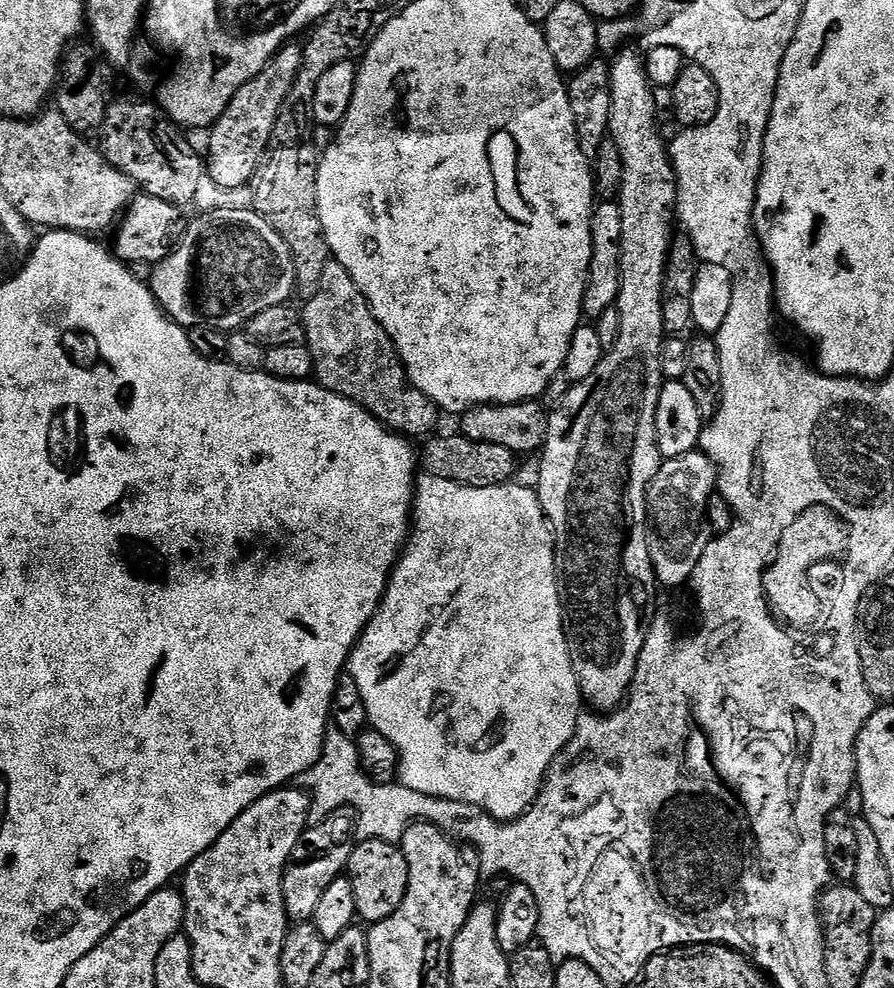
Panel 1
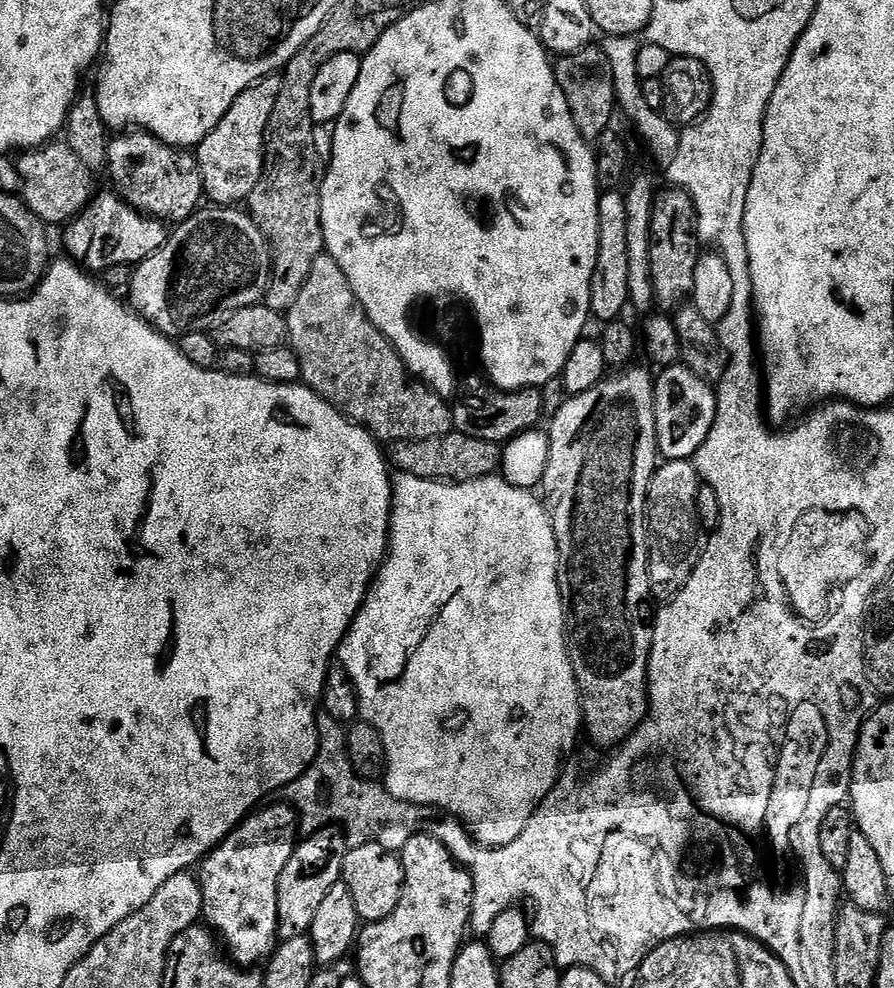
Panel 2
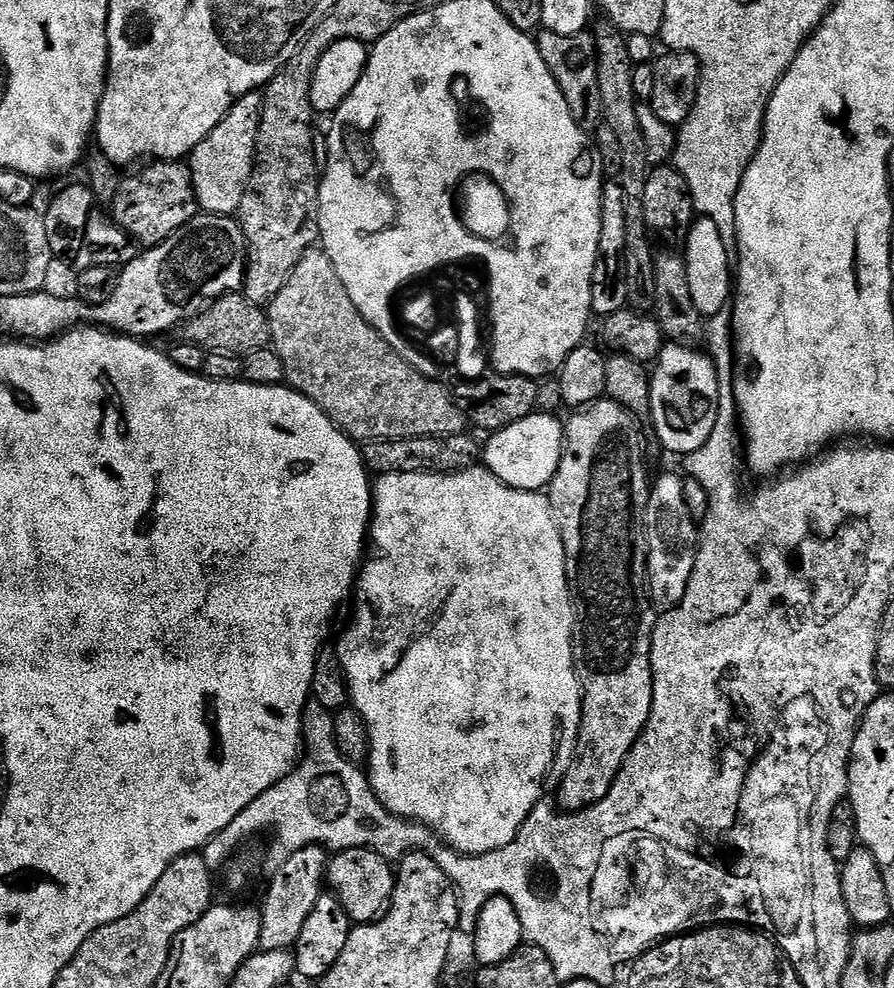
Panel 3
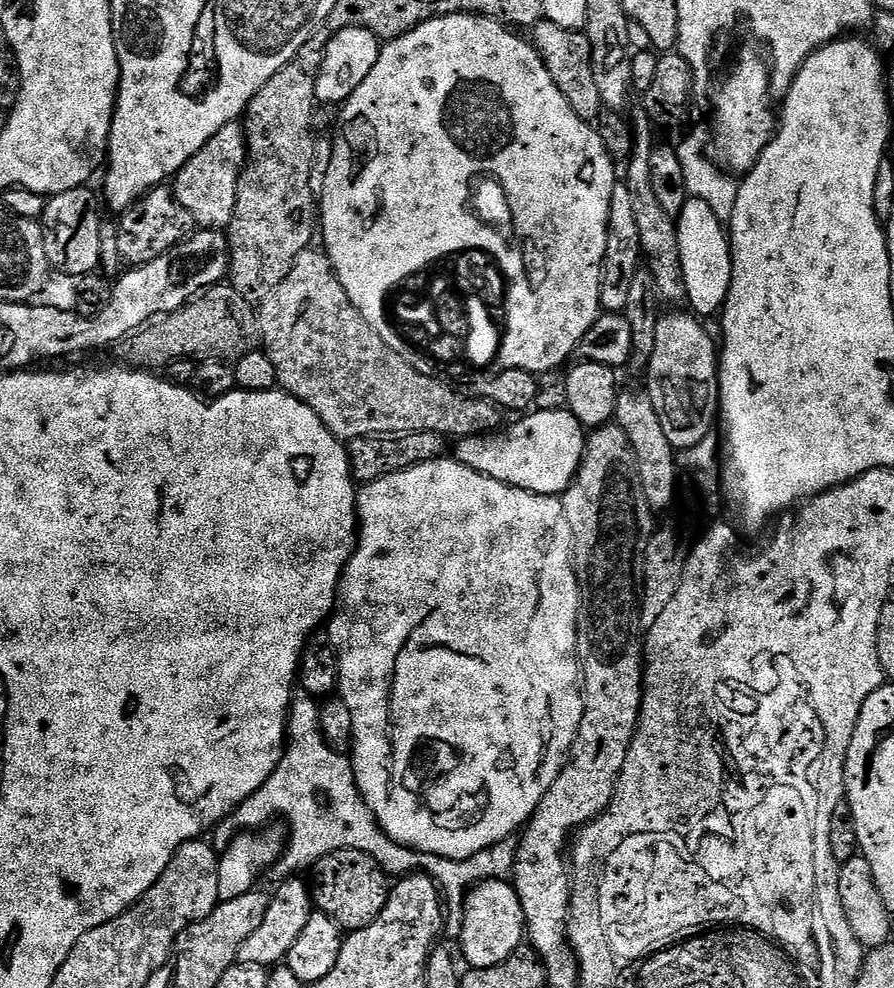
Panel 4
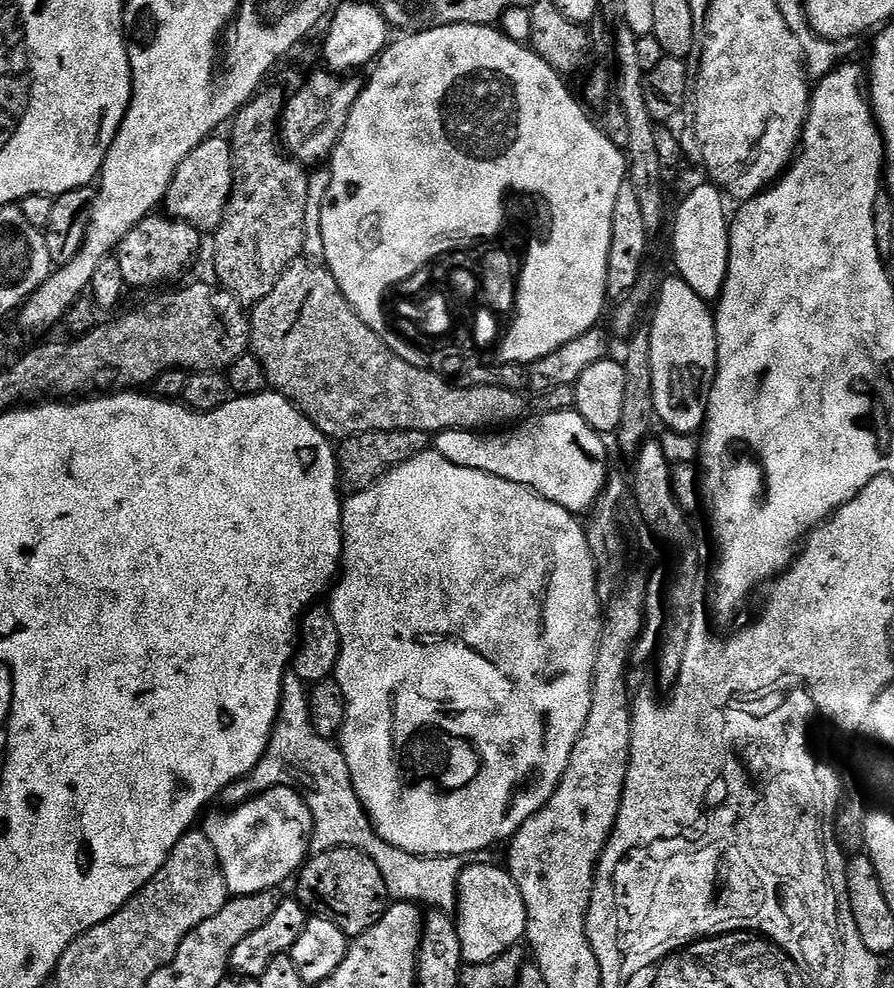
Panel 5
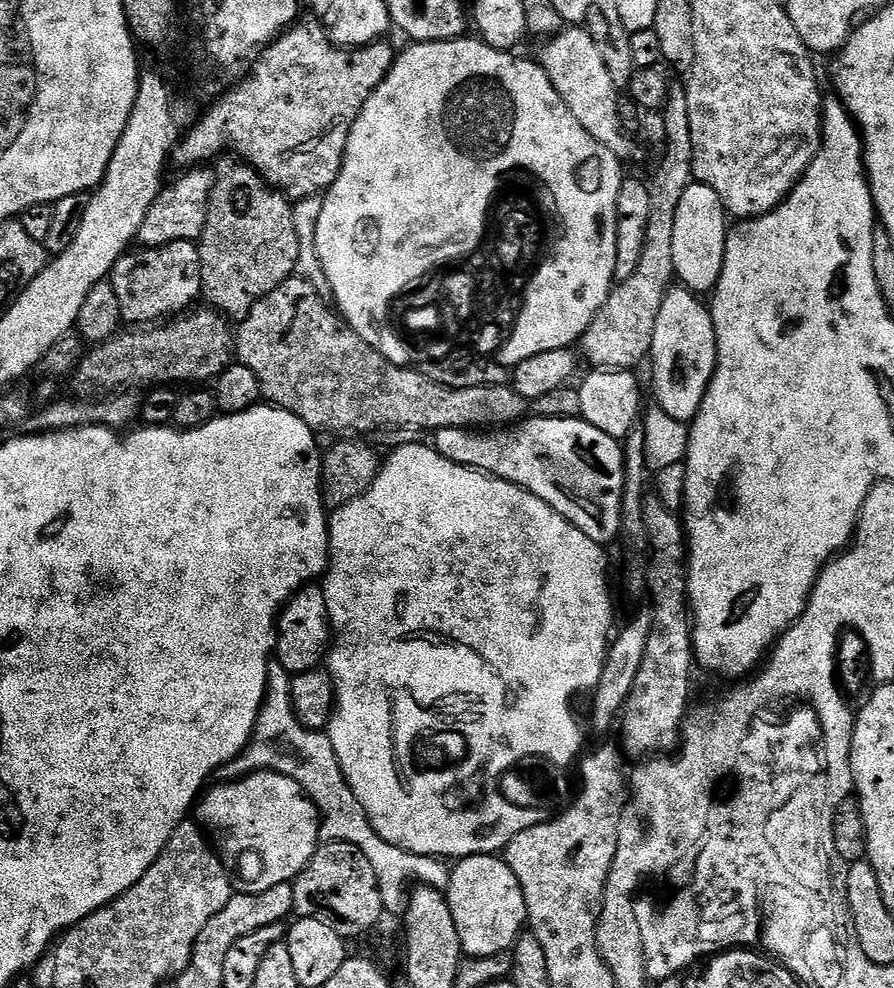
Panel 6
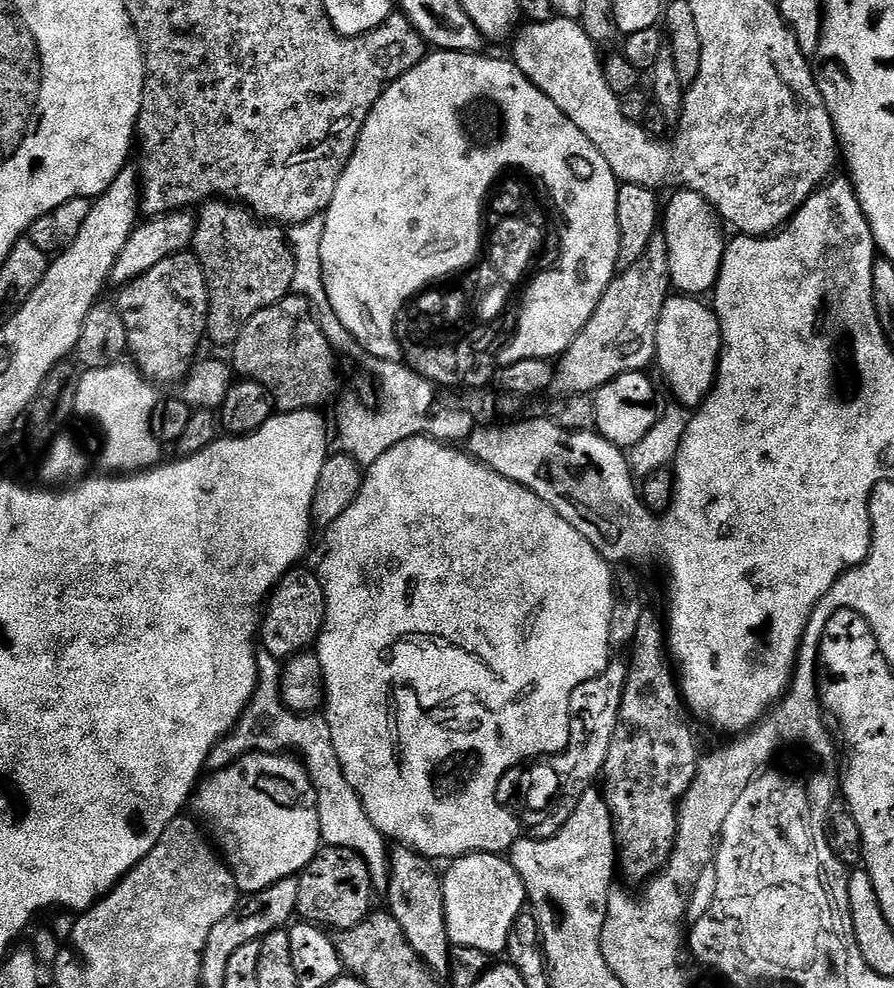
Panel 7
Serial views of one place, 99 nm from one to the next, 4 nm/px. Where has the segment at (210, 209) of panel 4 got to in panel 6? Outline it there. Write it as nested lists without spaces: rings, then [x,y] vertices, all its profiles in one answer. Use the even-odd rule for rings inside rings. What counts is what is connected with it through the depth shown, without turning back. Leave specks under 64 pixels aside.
[[[201,166],[185,171],[172,185],[161,187],[154,206],[146,213],[142,221],[142,230],[138,230],[135,243],[146,248],[157,248],[159,244],[199,241],[202,230],[206,230],[206,216],[210,210],[210,194],[214,190],[216,172],[208,166]]]

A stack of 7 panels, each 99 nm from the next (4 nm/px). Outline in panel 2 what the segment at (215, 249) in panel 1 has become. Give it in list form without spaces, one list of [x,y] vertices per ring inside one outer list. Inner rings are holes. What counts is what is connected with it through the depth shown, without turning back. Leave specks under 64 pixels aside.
[[[204,206],[190,219],[175,225],[168,241],[153,256],[135,265],[130,304],[166,337],[181,338],[191,332],[211,333],[214,326],[223,324],[232,313],[263,301],[271,263],[272,248],[247,211],[236,206]]]

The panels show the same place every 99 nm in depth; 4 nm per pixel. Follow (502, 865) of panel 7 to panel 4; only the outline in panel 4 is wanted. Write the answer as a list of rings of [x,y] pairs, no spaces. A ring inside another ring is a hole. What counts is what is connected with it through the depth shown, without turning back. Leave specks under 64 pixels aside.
[[[507,879],[503,880],[484,880],[480,884],[477,884],[475,888],[472,889],[471,892],[469,892],[468,897],[464,900],[464,921],[462,922],[462,934],[460,935],[459,941],[458,941],[458,947],[460,947],[459,955],[462,957],[464,955],[465,965],[467,965],[468,968],[485,968],[486,966],[498,966],[498,962],[506,962],[506,958],[510,958],[510,954],[514,954],[514,950],[518,950],[522,945],[525,943],[526,940],[526,925],[524,923],[524,911],[522,910],[522,902],[518,898],[518,894],[516,893],[515,887]]]

